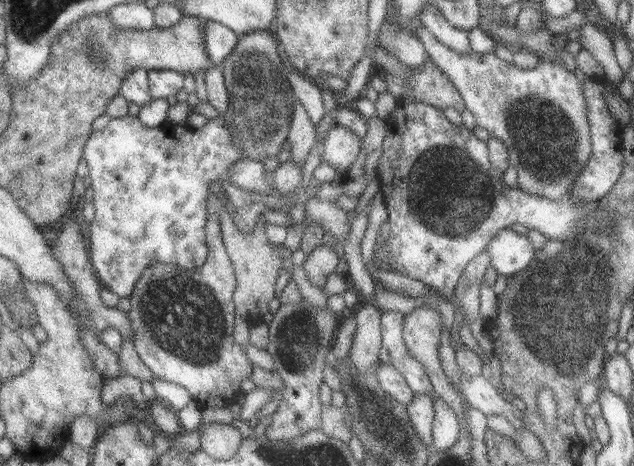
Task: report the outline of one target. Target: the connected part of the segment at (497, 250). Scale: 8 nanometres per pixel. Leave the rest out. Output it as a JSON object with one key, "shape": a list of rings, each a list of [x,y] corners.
{"shape":[[[506,228],[488,242],[485,251],[491,267],[498,274],[511,277],[528,268],[535,248],[527,235],[517,234],[511,228]]]}

